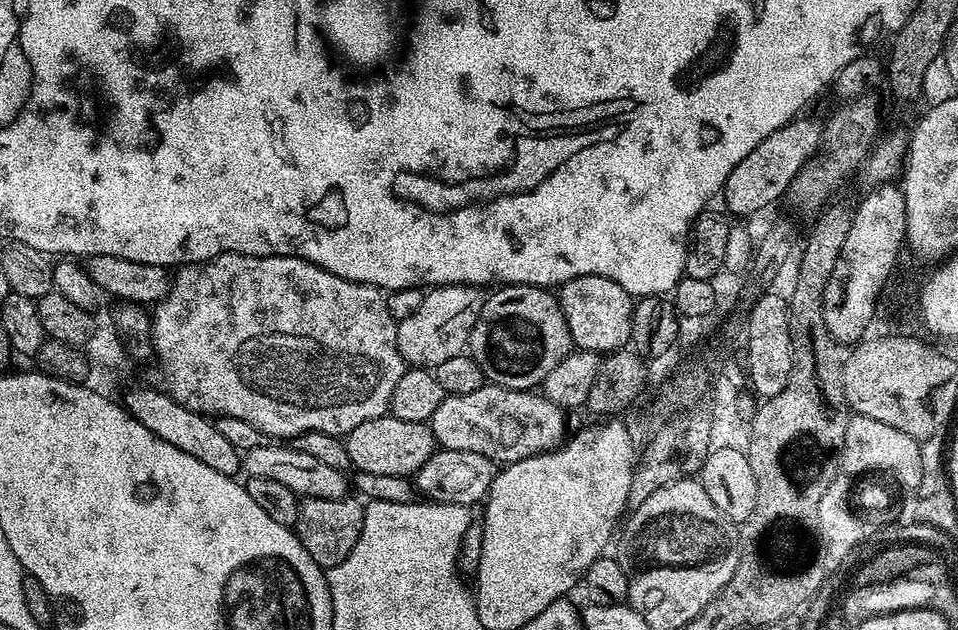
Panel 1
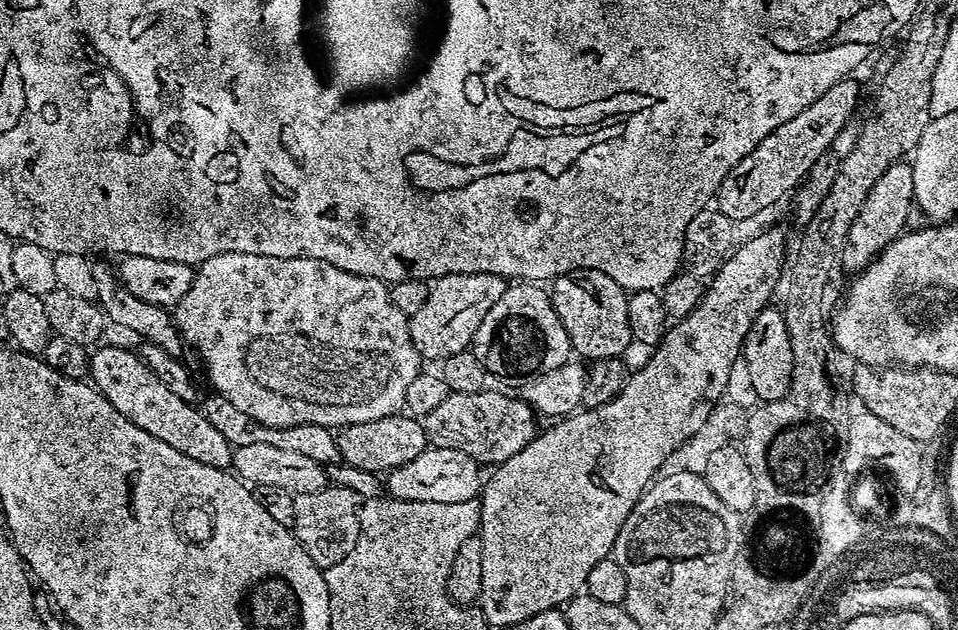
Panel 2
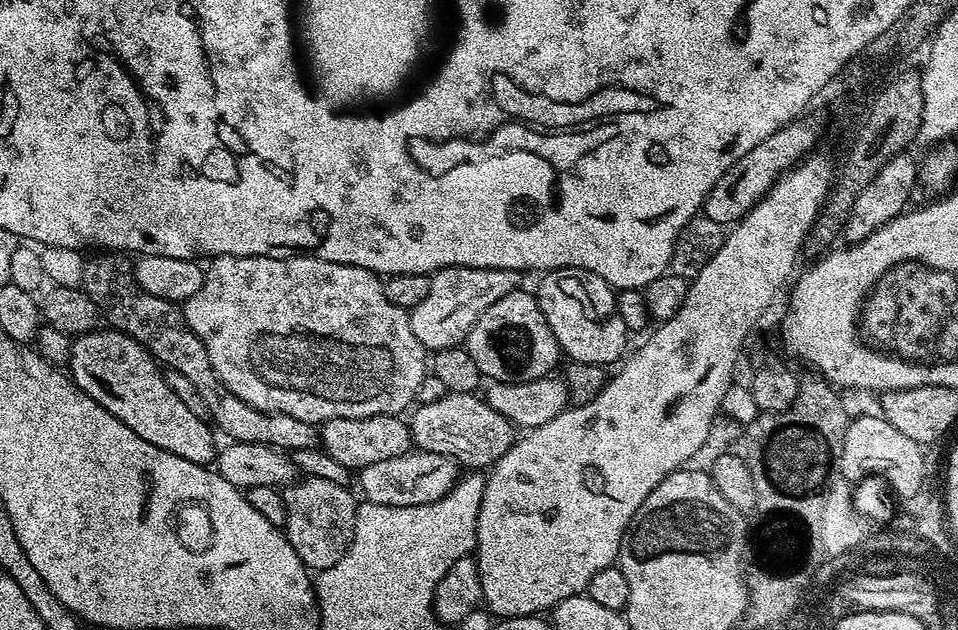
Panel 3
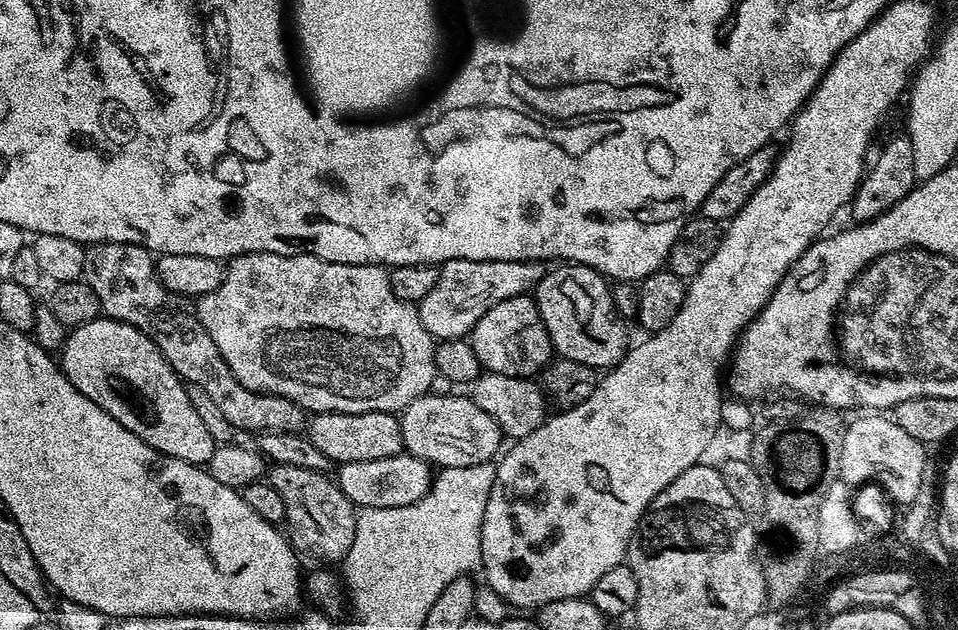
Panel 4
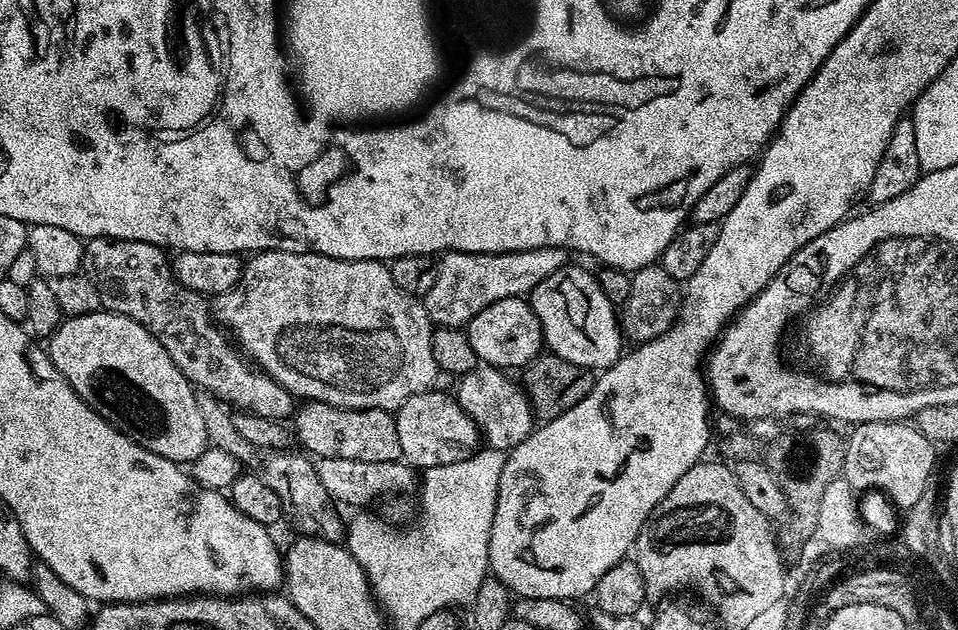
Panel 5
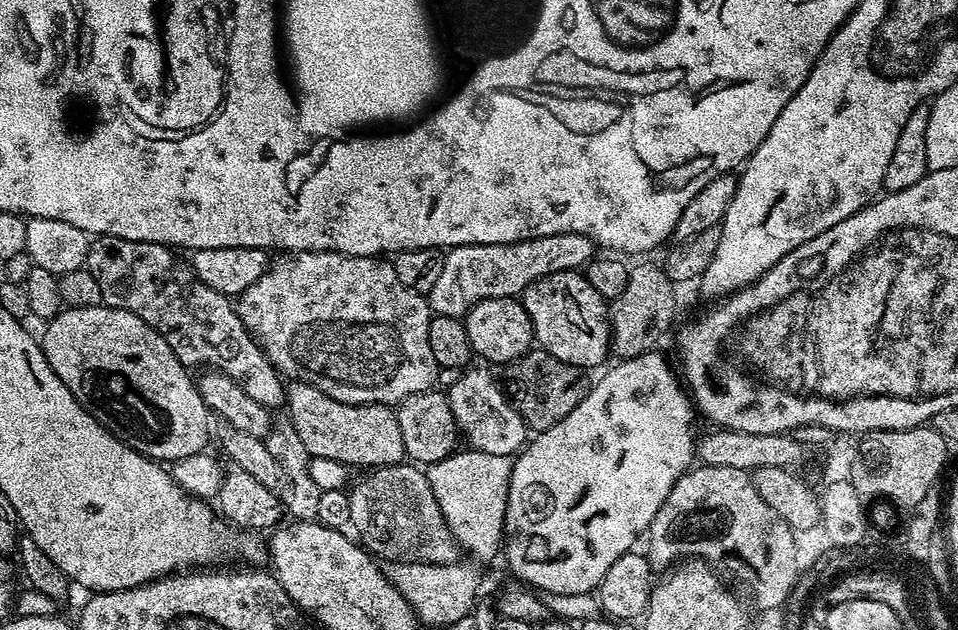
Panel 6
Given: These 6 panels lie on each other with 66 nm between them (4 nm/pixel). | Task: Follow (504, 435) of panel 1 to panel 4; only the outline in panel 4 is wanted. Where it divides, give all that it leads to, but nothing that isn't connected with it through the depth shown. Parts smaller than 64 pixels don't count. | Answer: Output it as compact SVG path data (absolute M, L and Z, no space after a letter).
M467 395L420 396L405 406L398 419L404 452L422 458L429 466L440 470L487 464L501 451L500 427L494 418L490 418L490 414L486 414L486 410L482 410L482 406L478 406Z

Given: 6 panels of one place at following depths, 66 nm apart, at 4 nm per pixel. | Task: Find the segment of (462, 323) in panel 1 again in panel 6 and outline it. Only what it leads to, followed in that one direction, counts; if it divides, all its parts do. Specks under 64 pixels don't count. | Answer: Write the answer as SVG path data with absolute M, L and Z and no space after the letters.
M567 232L566 234L550 234L530 238L522 242L510 242L509 244L467 244L457 248L447 249L443 253L444 265L438 282L428 292L426 299L428 307L437 316L458 316L465 317L478 302L486 298L506 298L507 296L519 297L534 282L546 278L550 274L559 272L575 272L583 269L593 259L594 245L590 238L582 234Z

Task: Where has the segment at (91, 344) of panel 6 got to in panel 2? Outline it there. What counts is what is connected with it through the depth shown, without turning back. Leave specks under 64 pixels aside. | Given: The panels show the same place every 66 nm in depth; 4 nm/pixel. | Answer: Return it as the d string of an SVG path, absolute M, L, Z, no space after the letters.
M97 347L95 349L97 352L93 351L90 356L90 380L110 402L110 406L114 406L114 410L118 410L118 414L122 414L130 422L142 426L142 430L146 430L146 434L154 434L154 438L166 442L166 446L178 450L178 454L186 454L186 458L194 458L197 462L204 463L205 466L231 469L234 451L232 445L226 442L226 438L222 438L222 434L218 434L218 430L214 430L214 426L210 426L210 422L196 404L182 402L182 398L178 398L178 394L173 394L170 386L166 386L166 382L162 382L158 378L158 374L154 374L154 370L150 370L150 366L146 366L133 349L131 352L128 348L99 348Z

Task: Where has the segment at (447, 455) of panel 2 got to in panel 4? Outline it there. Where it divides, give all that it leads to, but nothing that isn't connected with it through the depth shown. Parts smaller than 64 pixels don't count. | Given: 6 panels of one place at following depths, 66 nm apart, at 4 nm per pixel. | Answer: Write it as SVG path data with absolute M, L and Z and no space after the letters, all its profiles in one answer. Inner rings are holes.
M401 454L390 458L374 458L374 462L346 462L339 465L334 479L342 494L357 509L393 508L418 502L432 488L433 469L422 458ZM340 472L340 473L338 473Z

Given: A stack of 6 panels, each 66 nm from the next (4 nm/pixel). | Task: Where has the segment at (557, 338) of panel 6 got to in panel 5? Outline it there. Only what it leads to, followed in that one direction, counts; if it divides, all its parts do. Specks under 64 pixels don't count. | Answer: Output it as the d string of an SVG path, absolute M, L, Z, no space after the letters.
M569 262L534 286L530 303L534 314L538 314L544 343L551 355L593 370L603 370L619 362L626 348L621 321L610 298L602 294L600 281L593 273L591 276L586 269Z

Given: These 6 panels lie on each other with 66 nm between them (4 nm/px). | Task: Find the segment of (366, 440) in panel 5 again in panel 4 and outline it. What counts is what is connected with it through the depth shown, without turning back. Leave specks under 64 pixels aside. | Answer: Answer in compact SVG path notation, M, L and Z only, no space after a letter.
M317 412L307 421L306 435L336 466L346 462L374 462L374 458L390 458L404 452L400 421L391 412Z

